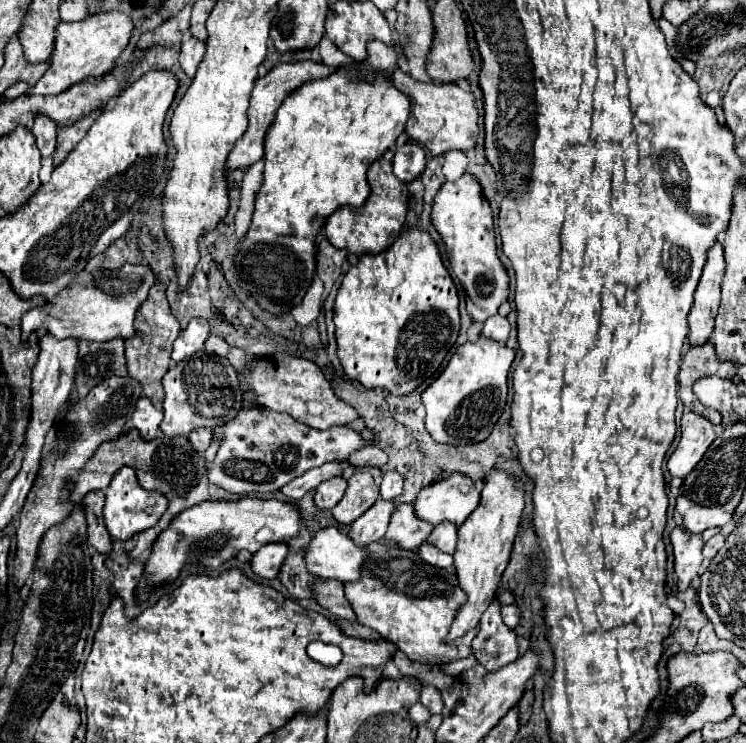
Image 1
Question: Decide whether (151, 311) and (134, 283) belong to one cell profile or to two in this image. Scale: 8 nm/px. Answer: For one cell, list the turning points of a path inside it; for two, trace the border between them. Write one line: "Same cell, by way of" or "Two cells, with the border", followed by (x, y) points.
Two cells, with the border (124, 340), (135, 335), (134, 320), (136, 314), (138, 314), (139, 307), (147, 299), (151, 287), (154, 286), (158, 278)

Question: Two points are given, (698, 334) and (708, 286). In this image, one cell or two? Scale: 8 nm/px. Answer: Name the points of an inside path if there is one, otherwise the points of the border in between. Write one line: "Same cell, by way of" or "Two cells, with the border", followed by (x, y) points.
Same cell, by way of (704, 310)

